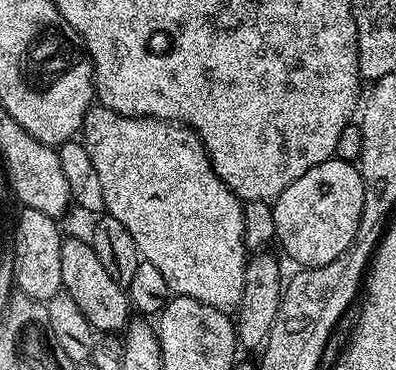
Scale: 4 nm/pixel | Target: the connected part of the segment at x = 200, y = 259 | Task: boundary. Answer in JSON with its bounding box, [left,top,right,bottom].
[82,104,246,312]

